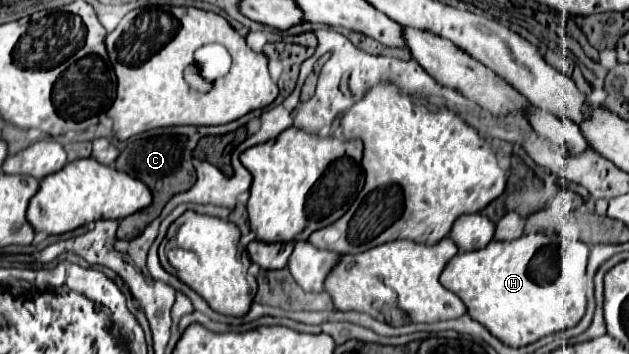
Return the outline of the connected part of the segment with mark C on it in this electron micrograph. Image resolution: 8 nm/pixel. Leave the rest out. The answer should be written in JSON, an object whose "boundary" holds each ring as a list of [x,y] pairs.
{"boundary":[[[161,135],[161,137],[131,137],[123,143],[123,149],[119,151],[119,157],[115,161],[115,169],[123,171],[127,175],[133,175],[135,179],[145,181],[153,195],[153,203],[139,213],[123,219],[117,229],[119,239],[133,239],[137,237],[153,219],[159,217],[163,205],[175,195],[185,189],[189,189],[195,183],[195,169],[191,163],[191,151],[187,149],[187,137],[183,135]]]}

